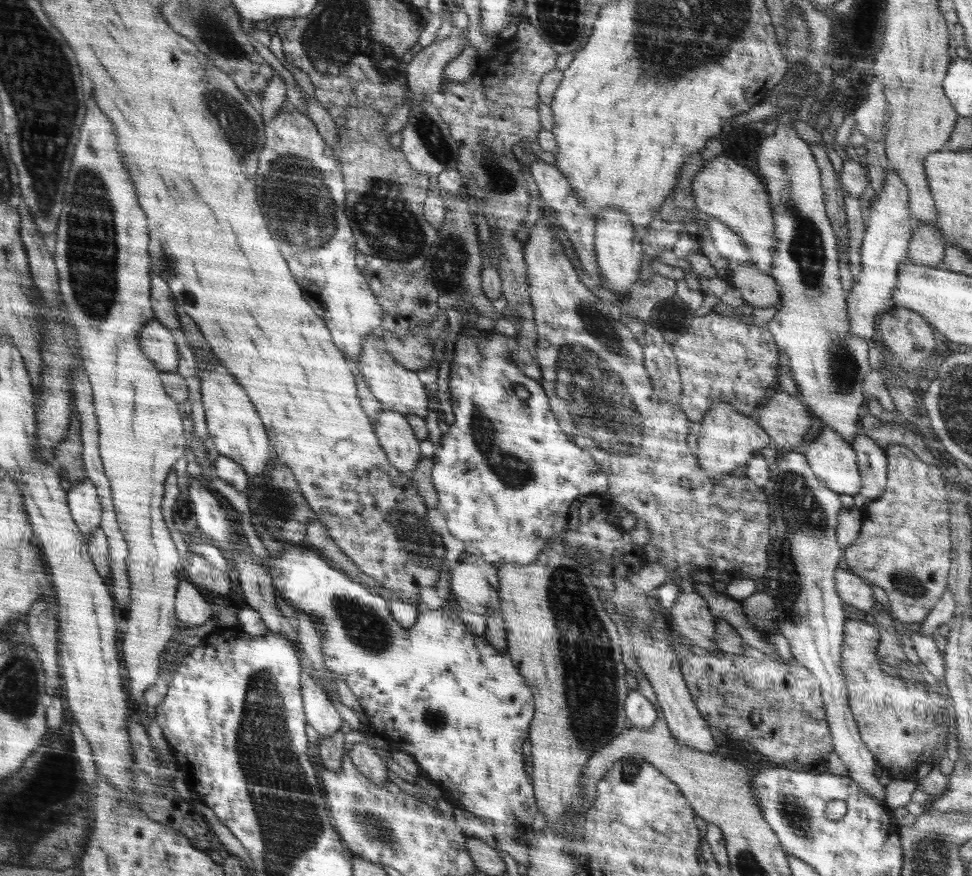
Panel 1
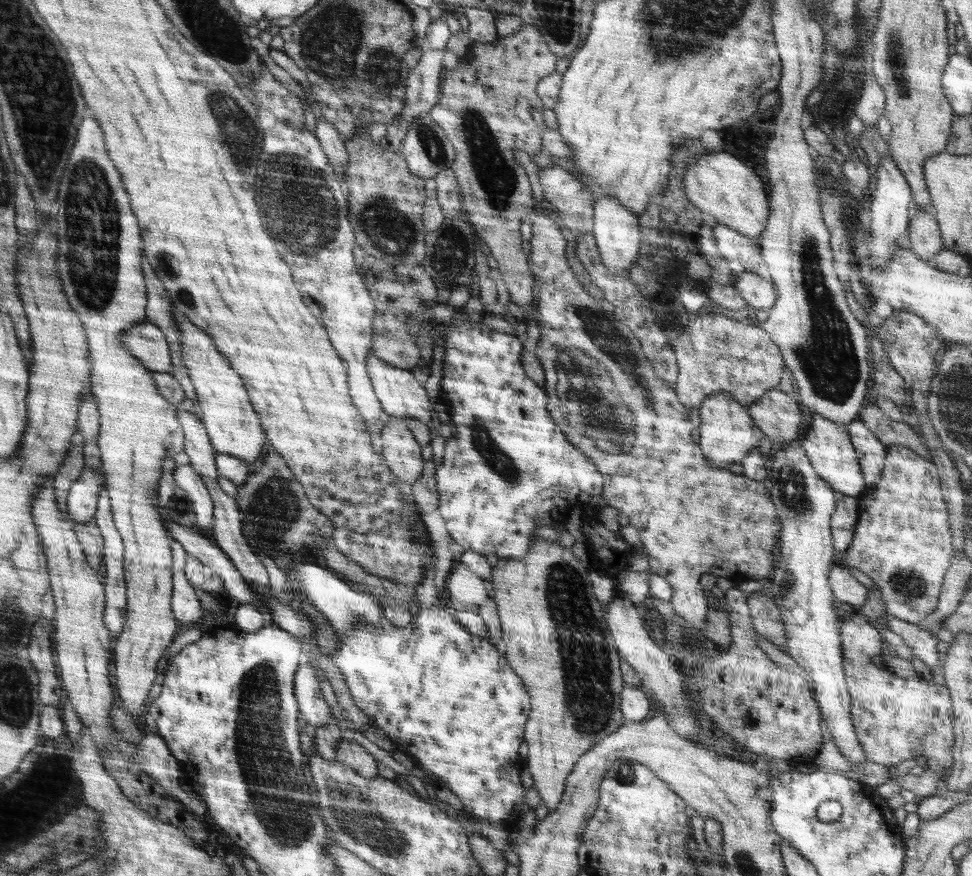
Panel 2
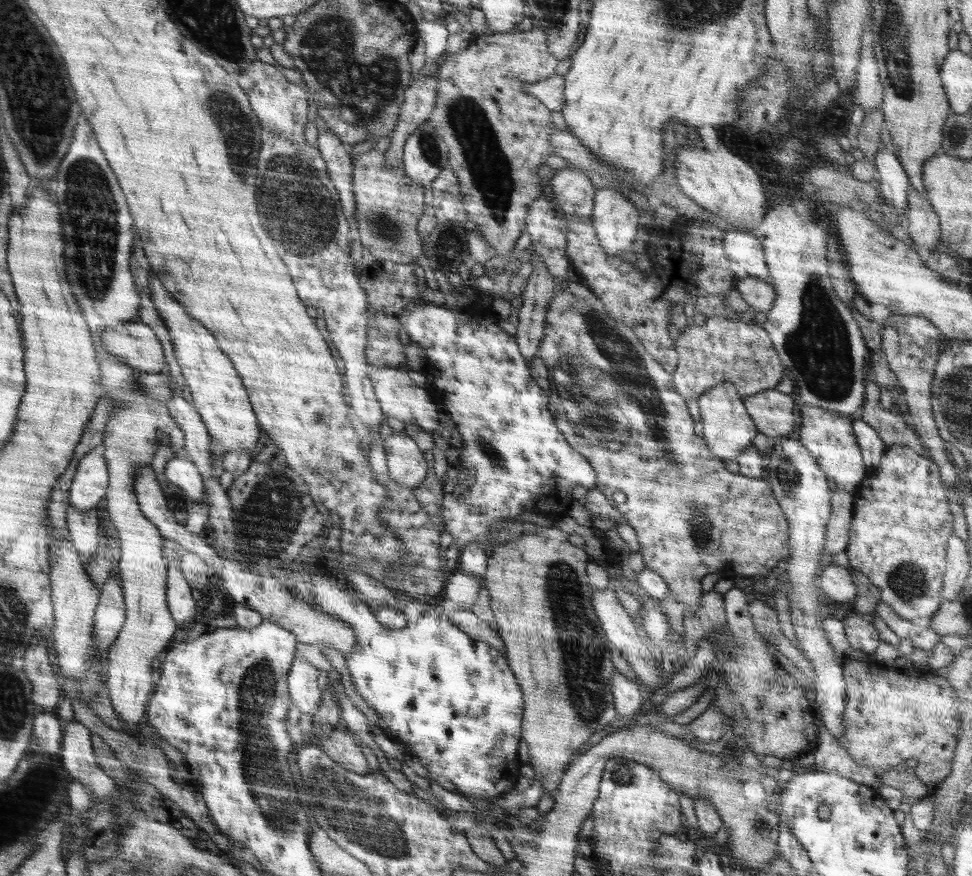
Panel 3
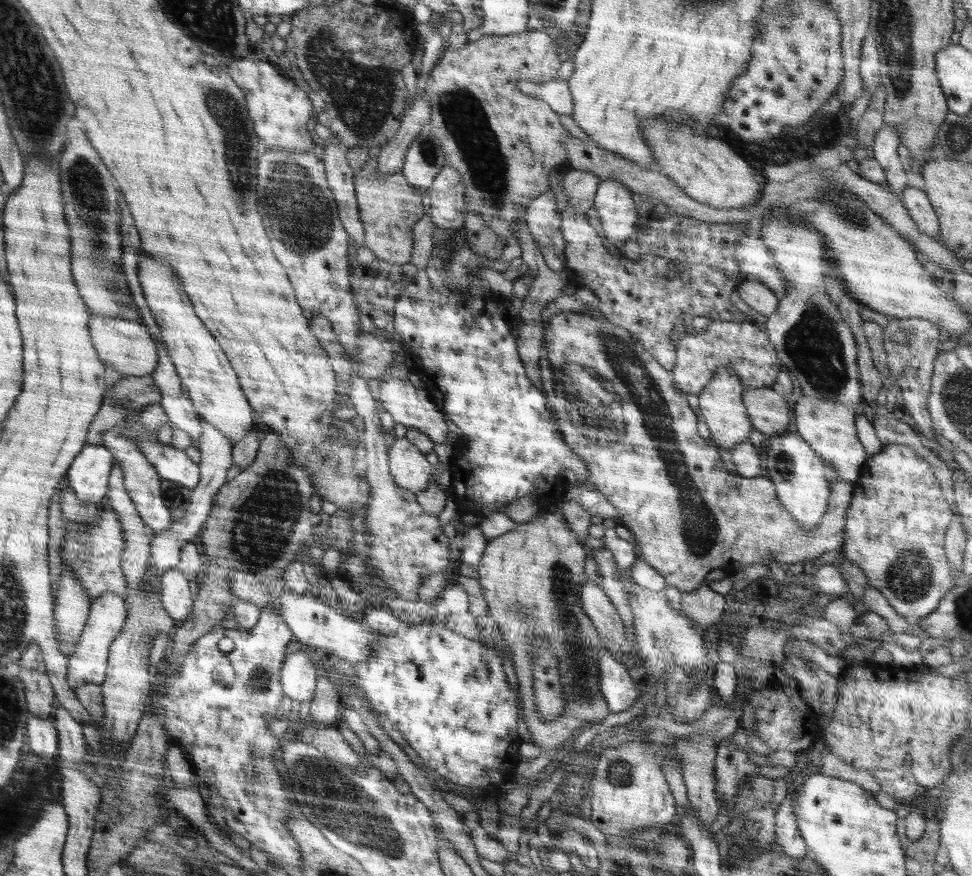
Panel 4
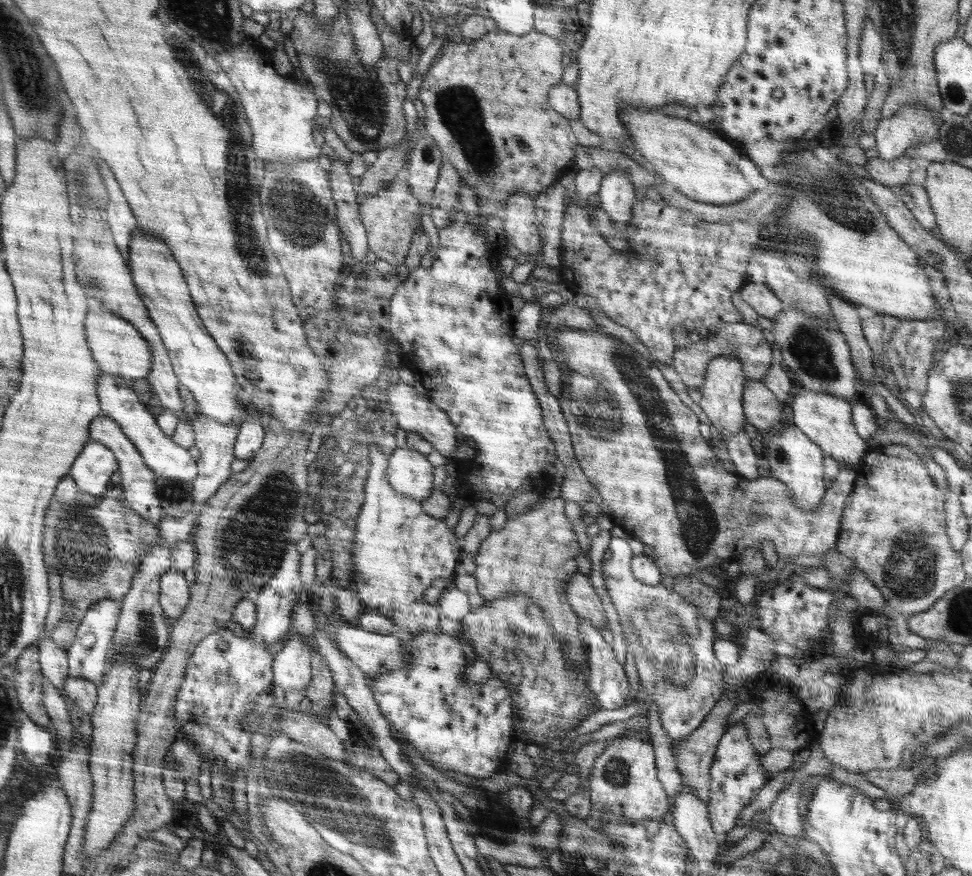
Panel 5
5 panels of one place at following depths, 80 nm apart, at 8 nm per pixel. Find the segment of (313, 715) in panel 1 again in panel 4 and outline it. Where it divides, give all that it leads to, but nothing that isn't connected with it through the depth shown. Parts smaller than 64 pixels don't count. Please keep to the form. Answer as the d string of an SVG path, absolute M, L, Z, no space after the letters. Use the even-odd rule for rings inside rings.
M305 649L294 651L287 654L283 660L282 666L282 683L284 694L292 700L297 700L300 705L305 702L312 702L315 698L315 684L318 682L318 668L310 661Z

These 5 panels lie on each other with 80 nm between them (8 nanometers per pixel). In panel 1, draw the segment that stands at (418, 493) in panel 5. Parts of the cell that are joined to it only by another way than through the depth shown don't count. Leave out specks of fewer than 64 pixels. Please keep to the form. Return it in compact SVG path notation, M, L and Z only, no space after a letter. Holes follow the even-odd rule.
M381 409L374 422L376 432L380 435L380 445L388 459L400 472L411 477L420 460L420 442L414 438L415 432L412 432L413 428L408 426L406 419L404 414L395 409Z

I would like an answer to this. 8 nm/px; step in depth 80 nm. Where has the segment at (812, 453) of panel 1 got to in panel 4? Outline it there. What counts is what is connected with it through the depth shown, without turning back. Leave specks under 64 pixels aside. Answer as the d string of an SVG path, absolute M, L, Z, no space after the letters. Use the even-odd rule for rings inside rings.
M802 395L794 403L794 422L797 433L805 440L806 444L820 456L824 464L833 466L838 474L838 479L844 479L851 485L860 478L862 467L867 461L864 446L855 429L855 415L857 411L842 403L833 403L827 400L811 399Z

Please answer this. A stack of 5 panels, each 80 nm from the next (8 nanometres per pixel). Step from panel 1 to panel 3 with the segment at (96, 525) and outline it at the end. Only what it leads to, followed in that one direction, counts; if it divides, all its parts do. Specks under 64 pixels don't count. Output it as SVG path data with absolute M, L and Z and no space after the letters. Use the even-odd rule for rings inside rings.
M104 446L92 448L78 463L69 490L69 504L81 511L98 508L108 488Z

